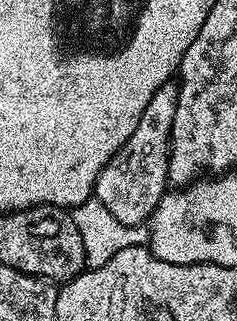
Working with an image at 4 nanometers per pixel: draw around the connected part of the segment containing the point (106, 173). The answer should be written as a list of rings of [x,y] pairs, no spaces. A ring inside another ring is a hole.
[[[176,84],[159,87],[139,118],[139,127],[131,131],[131,137],[123,143],[123,147],[119,147],[119,151],[115,151],[107,167],[99,171],[95,196],[101,200],[103,207],[107,207],[107,211],[111,211],[111,215],[115,215],[115,219],[119,219],[119,223],[145,225],[161,202],[161,196],[167,192],[169,136],[176,106]]]

